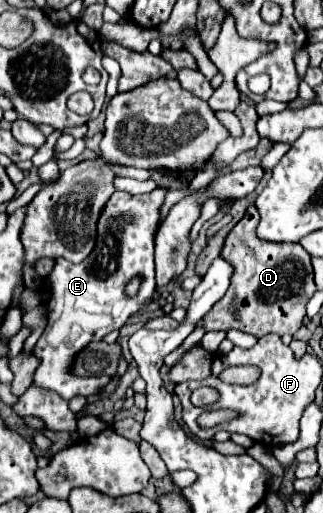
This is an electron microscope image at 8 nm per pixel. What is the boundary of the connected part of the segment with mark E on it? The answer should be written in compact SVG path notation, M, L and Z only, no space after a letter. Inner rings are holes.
M157 188L151 194L131 196L127 192L115 192L101 214L97 224L97 244L93 252L81 264L69 264L63 258L55 260L51 276L45 286L53 292L47 302L49 310L65 310L65 318L51 320L47 330L39 338L33 354L41 360L35 372L35 386L57 392L61 398L71 400L73 396L101 394L101 390L111 382L109 376L89 376L79 378L71 374L73 358L93 340L103 340L111 330L119 330L131 314L145 308L155 292L155 264L153 264L153 238L159 224L161 204L167 190ZM131 278L141 278L139 292L135 296L125 294L125 286Z

